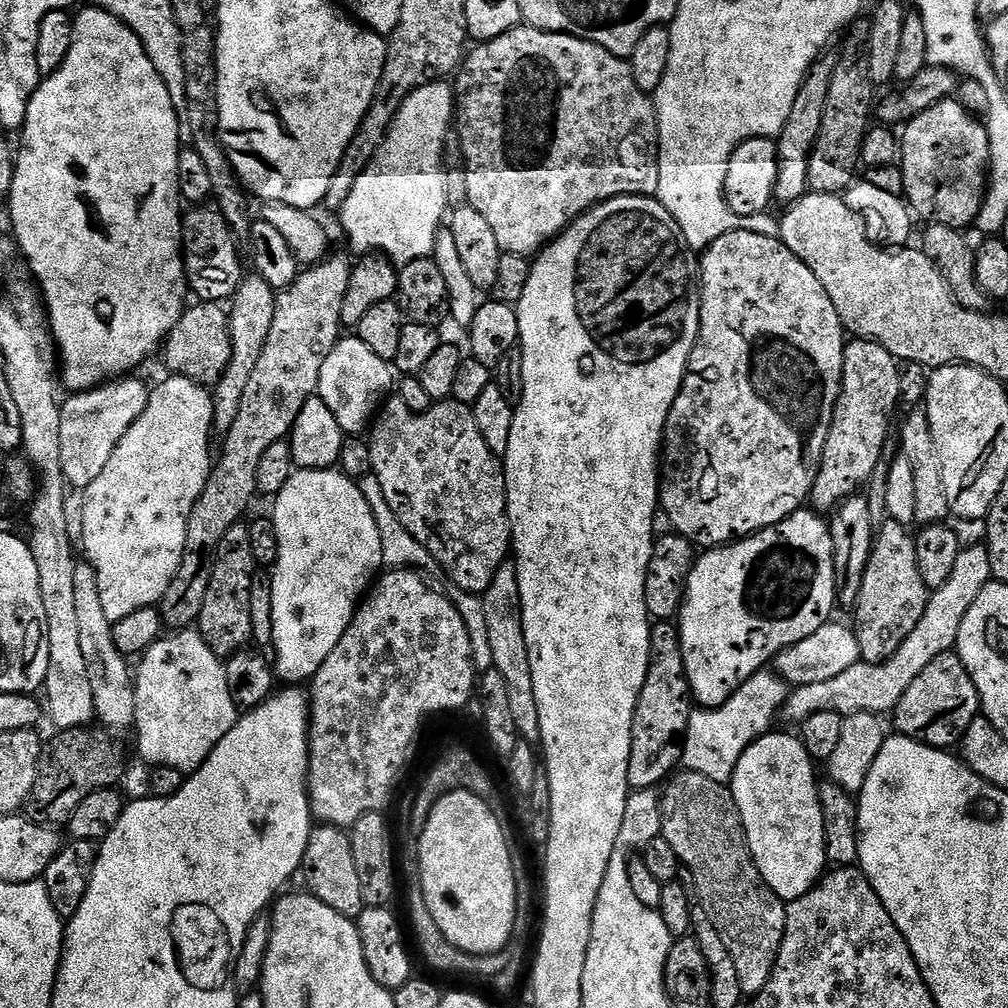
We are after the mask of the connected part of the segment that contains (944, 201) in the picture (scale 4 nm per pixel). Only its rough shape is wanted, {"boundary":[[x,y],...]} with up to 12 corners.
{"boundary":[[959,99],[903,125],[906,200],[919,219],[975,225],[988,132]]}

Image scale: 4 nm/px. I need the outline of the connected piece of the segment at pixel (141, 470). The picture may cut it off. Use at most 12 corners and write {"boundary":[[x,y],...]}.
{"boundary":[[149,391],[82,492],[112,625],[159,605],[214,467],[212,392]]}

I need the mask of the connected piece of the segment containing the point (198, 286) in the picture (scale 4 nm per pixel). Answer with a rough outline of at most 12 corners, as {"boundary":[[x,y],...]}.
{"boundary":[[217,207],[182,220],[187,287],[231,301],[246,275]]}

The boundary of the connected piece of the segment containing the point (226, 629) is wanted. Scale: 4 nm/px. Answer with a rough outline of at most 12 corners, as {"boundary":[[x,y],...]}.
{"boundary":[[248,524],[212,557],[198,631],[221,658],[253,643]]}

